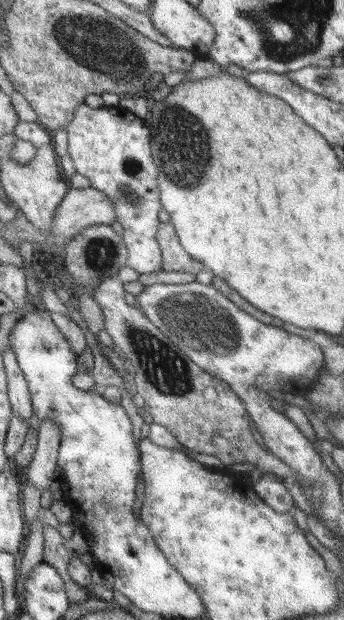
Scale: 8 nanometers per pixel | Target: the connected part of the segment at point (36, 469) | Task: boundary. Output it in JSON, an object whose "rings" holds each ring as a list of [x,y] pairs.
{"rings":[[[45,417],[40,422],[38,441],[33,458],[25,475],[27,484],[32,484],[41,490],[49,488],[55,480],[54,472],[58,468],[58,450],[61,437],[59,437],[59,425]]]}

